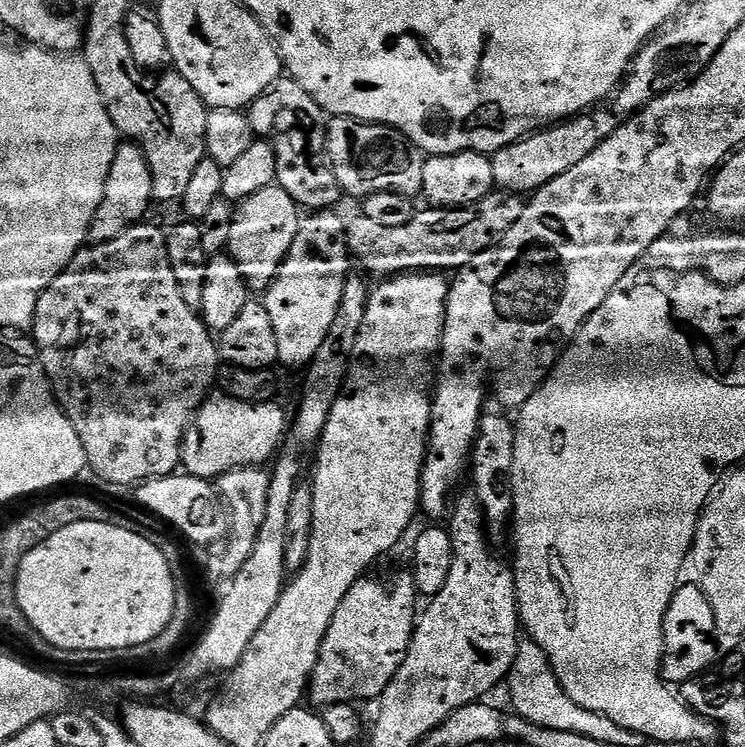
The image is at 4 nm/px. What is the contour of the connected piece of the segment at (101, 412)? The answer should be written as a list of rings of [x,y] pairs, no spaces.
[[[148,223],[135,224],[130,230],[126,230],[126,234],[110,242],[81,248],[75,258],[64,267],[60,276],[54,278],[54,282],[50,282],[46,291],[36,297],[36,318],[30,329],[44,372],[51,383],[52,395],[56,397],[56,402],[63,410],[65,418],[74,426],[86,450],[87,467],[93,468],[100,479],[114,486],[138,486],[146,480],[173,475],[179,469],[184,436],[201,404],[211,393],[210,388],[215,378],[217,381],[220,372],[221,358],[217,341],[199,311],[190,307],[186,298],[182,298],[182,290],[178,290],[174,270],[170,270],[168,237],[165,229],[155,228]]]

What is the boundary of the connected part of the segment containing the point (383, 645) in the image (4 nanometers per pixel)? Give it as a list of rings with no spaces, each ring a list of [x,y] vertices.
[[[404,570],[393,580],[368,579],[361,578],[354,586],[350,586],[350,594],[342,598],[342,606],[338,606],[330,622],[330,630],[326,630],[326,638],[322,638],[322,646],[310,681],[310,700],[311,696],[313,700],[311,703],[320,704],[321,709],[328,708],[331,704],[351,704],[361,702],[360,700],[379,701],[386,686],[390,686],[394,674],[398,674],[408,653],[412,631],[416,629],[418,619],[418,593],[411,571]]]

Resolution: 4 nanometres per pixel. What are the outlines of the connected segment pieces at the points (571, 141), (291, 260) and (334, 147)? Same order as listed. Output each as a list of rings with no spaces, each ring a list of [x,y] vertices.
[[[589,110],[545,126],[491,153],[495,187],[506,192],[535,194],[542,186],[554,182],[554,178],[566,174],[566,170],[578,166],[578,162],[582,162],[586,154],[594,154],[594,150],[598,150],[598,146],[602,146],[618,126],[614,113],[600,111],[604,110]]]
[[[316,210],[301,223],[280,273],[263,293],[262,303],[270,310],[274,335],[278,338],[278,361],[288,368],[303,369],[318,354],[318,346],[330,334],[330,325],[342,302],[342,290],[348,281],[348,237],[345,217],[332,210]]]
[[[336,118],[328,126],[328,162],[338,178],[345,197],[363,198],[379,192],[396,192],[416,198],[423,193],[422,170],[426,153],[397,128],[385,124],[368,124],[365,120]]]

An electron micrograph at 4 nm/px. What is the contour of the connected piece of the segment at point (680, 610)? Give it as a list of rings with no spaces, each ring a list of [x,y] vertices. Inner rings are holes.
[[[683,583],[672,595],[671,606],[667,610],[661,631],[658,674],[665,685],[681,685],[685,679],[699,677],[711,666],[718,654],[718,631],[714,612],[709,606],[700,606],[703,593],[698,593],[697,583]]]

